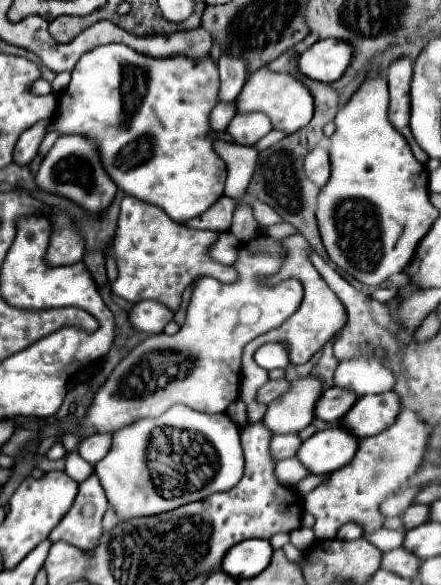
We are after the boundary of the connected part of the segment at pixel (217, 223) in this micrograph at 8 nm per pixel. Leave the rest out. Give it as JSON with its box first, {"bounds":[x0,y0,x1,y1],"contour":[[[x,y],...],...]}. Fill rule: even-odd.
{"bounds":[186,197,238,231],"contour":[[[222,197],[222,199],[214,205],[214,209],[210,209],[210,211],[206,211],[204,215],[188,221],[186,225],[188,225],[188,227],[194,227],[194,229],[228,231],[236,205],[238,205],[236,199],[232,199],[232,197]]]}

